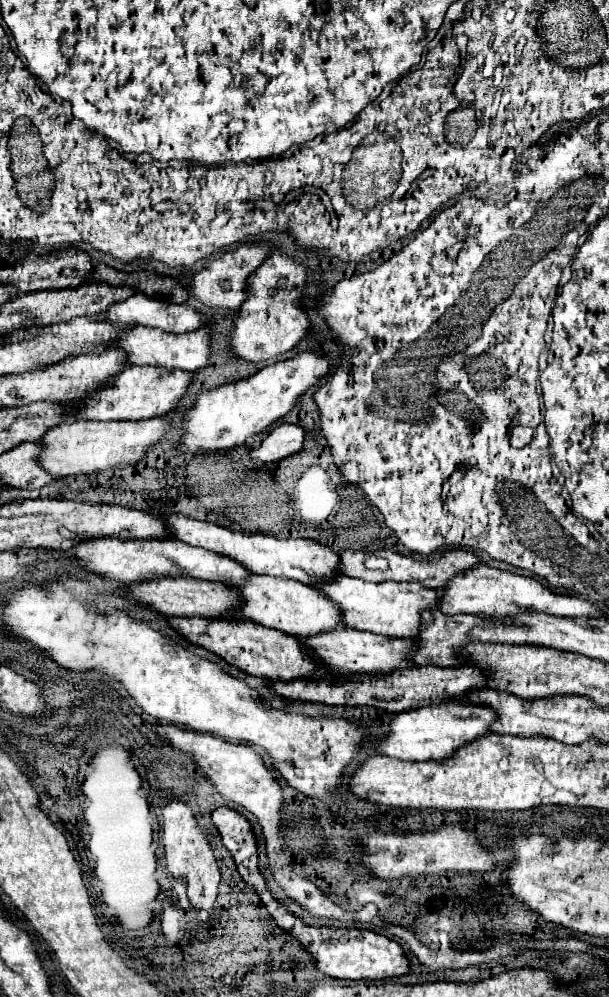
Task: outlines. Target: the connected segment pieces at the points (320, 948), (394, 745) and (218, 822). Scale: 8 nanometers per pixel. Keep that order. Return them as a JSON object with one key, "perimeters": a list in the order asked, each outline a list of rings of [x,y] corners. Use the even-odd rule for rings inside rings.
{"perimeters":[[[[266,890],[260,894],[264,908],[268,910],[268,914],[276,920],[278,928],[282,928],[286,934],[290,934],[292,938],[296,938],[302,948],[312,956],[316,968],[330,976],[330,978],[344,978],[344,980],[384,980],[384,978],[398,978],[410,972],[408,960],[402,952],[402,946],[386,936],[380,936],[372,930],[334,930],[334,928],[308,928],[300,922],[300,918],[288,914],[286,906],[278,904],[274,900],[274,896]]],[[[430,704],[424,708],[400,712],[390,722],[388,736],[378,742],[378,754],[400,758],[400,760],[446,760],[452,752],[484,734],[490,732],[490,724],[496,720],[496,714],[490,708],[472,706],[472,704]]],[[[216,808],[212,812],[212,824],[222,838],[222,844],[230,850],[242,880],[256,890],[260,870],[256,868],[256,836],[252,832],[252,826],[240,812],[230,808]]]]}

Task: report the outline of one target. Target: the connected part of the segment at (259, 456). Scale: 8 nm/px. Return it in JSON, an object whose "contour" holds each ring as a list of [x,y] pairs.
{"contour":[[[280,424],[268,434],[268,438],[262,440],[258,448],[252,450],[250,460],[254,464],[266,466],[266,464],[272,464],[296,454],[302,448],[302,444],[304,444],[304,430],[300,426]]]}

